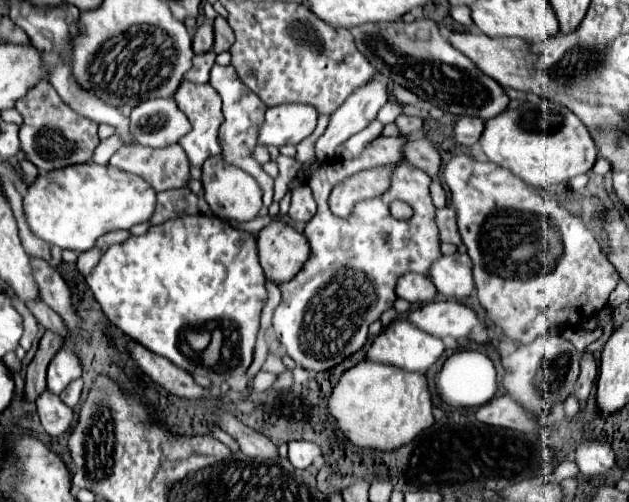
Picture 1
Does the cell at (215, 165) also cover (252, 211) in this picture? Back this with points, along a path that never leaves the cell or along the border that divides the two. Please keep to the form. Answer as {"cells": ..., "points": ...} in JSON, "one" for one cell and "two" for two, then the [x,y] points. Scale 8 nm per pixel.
{"cells":"one","points":[[250,211]]}

